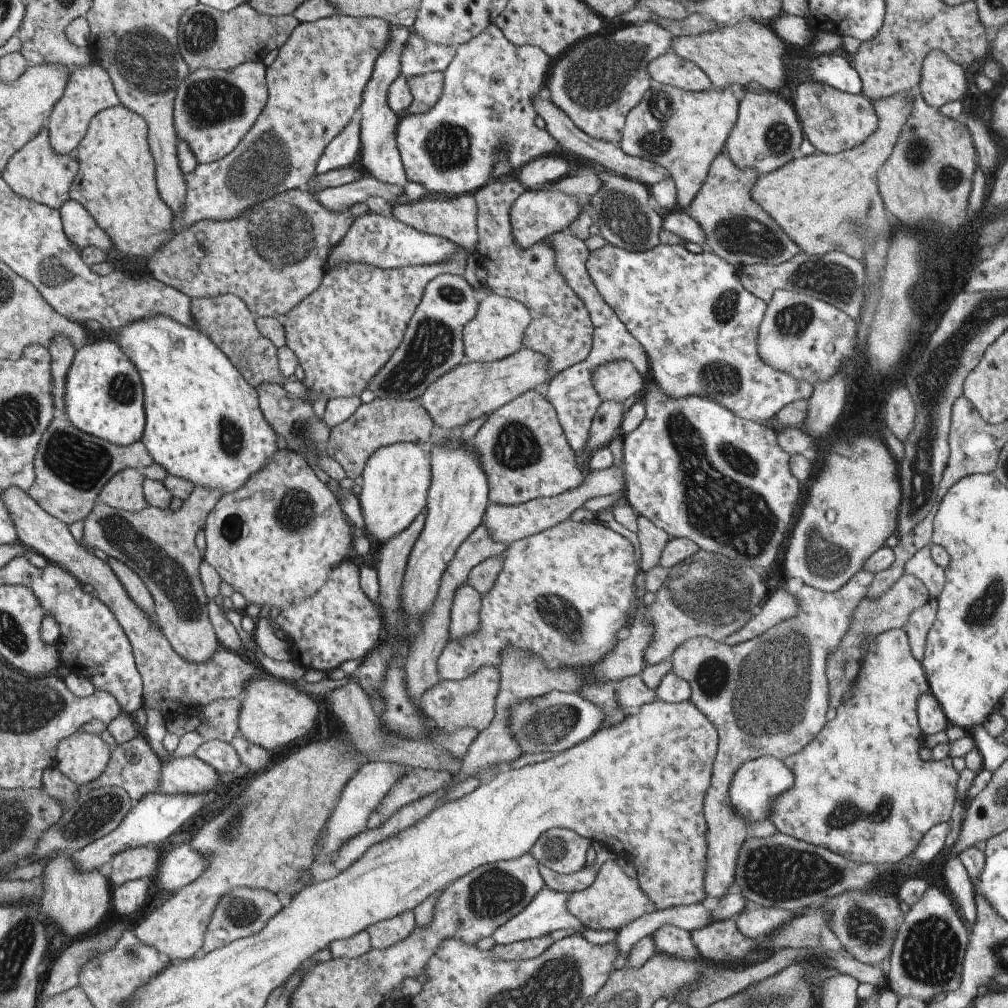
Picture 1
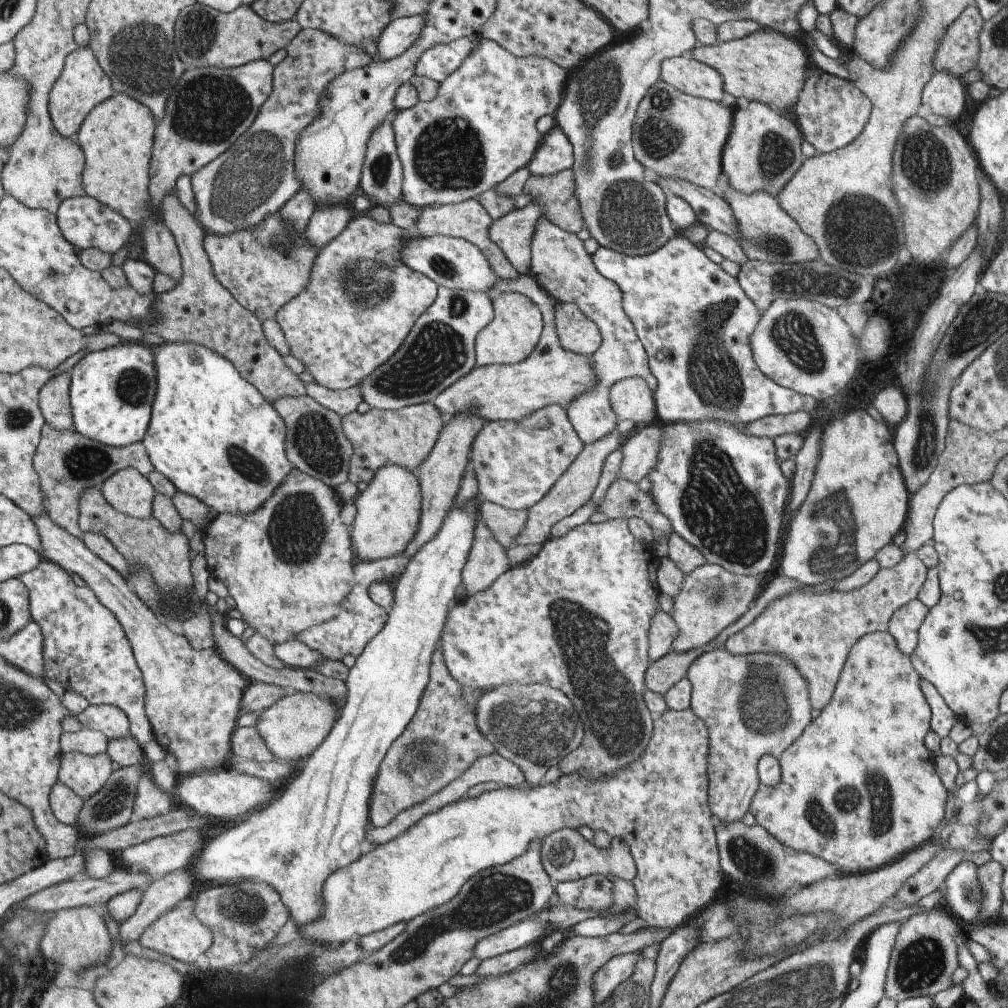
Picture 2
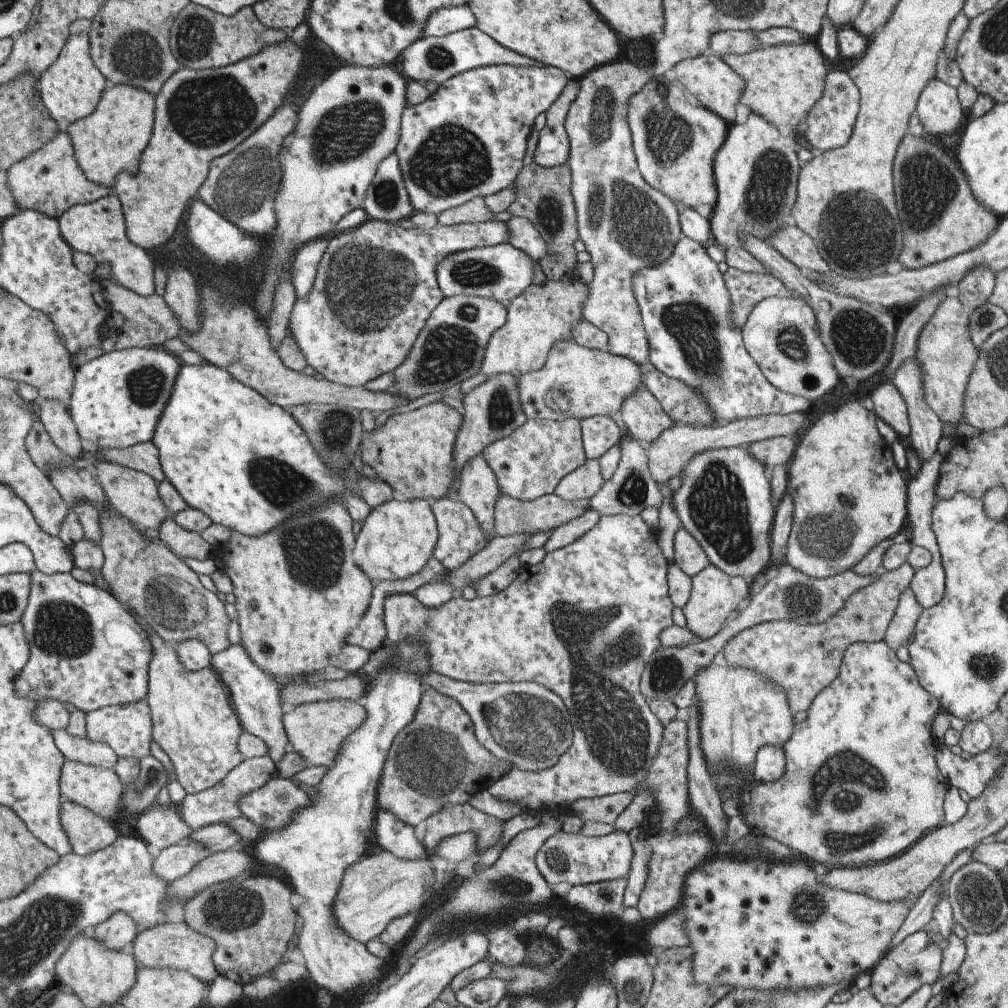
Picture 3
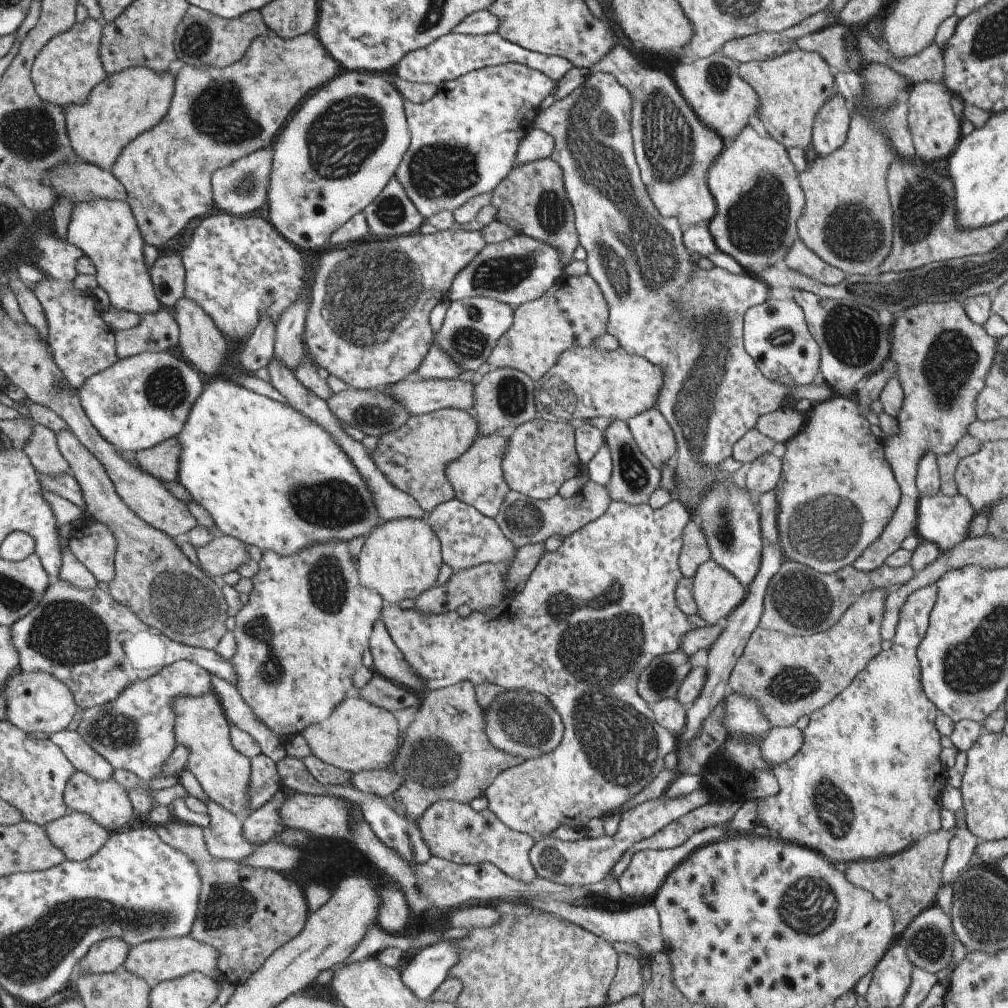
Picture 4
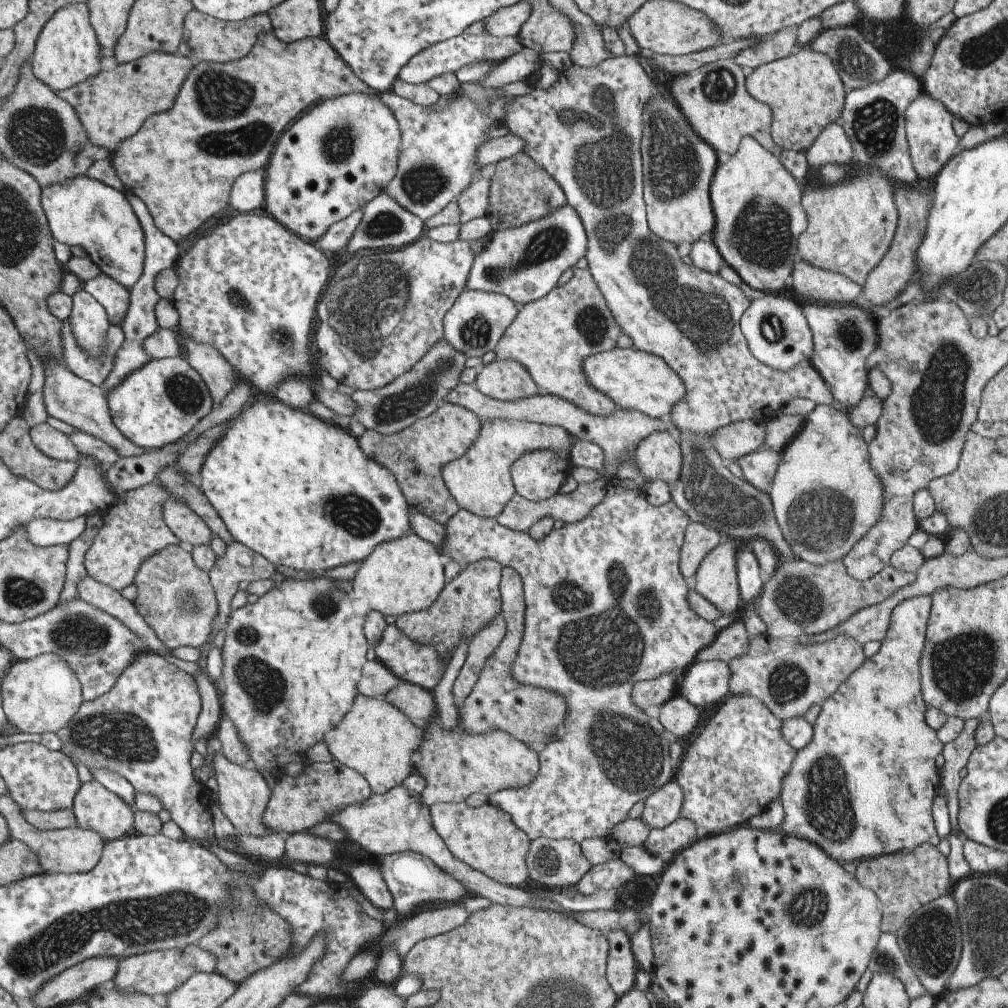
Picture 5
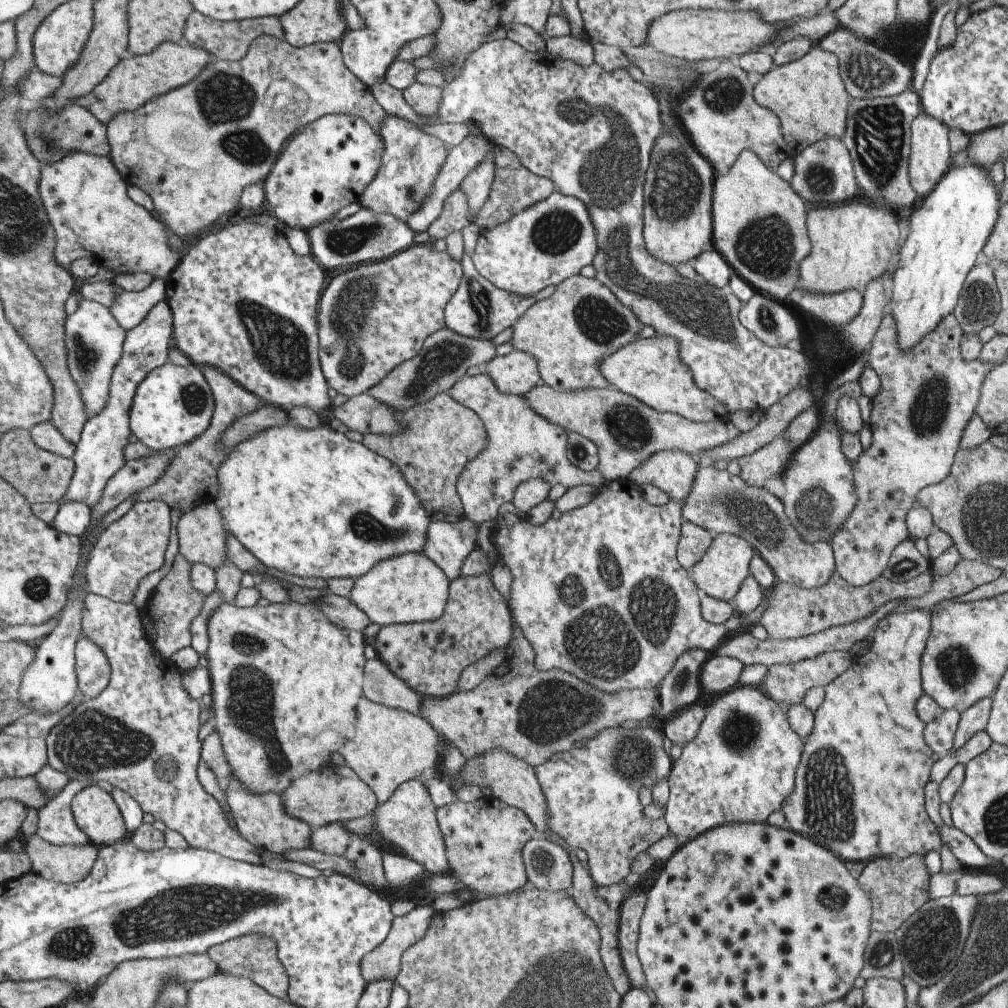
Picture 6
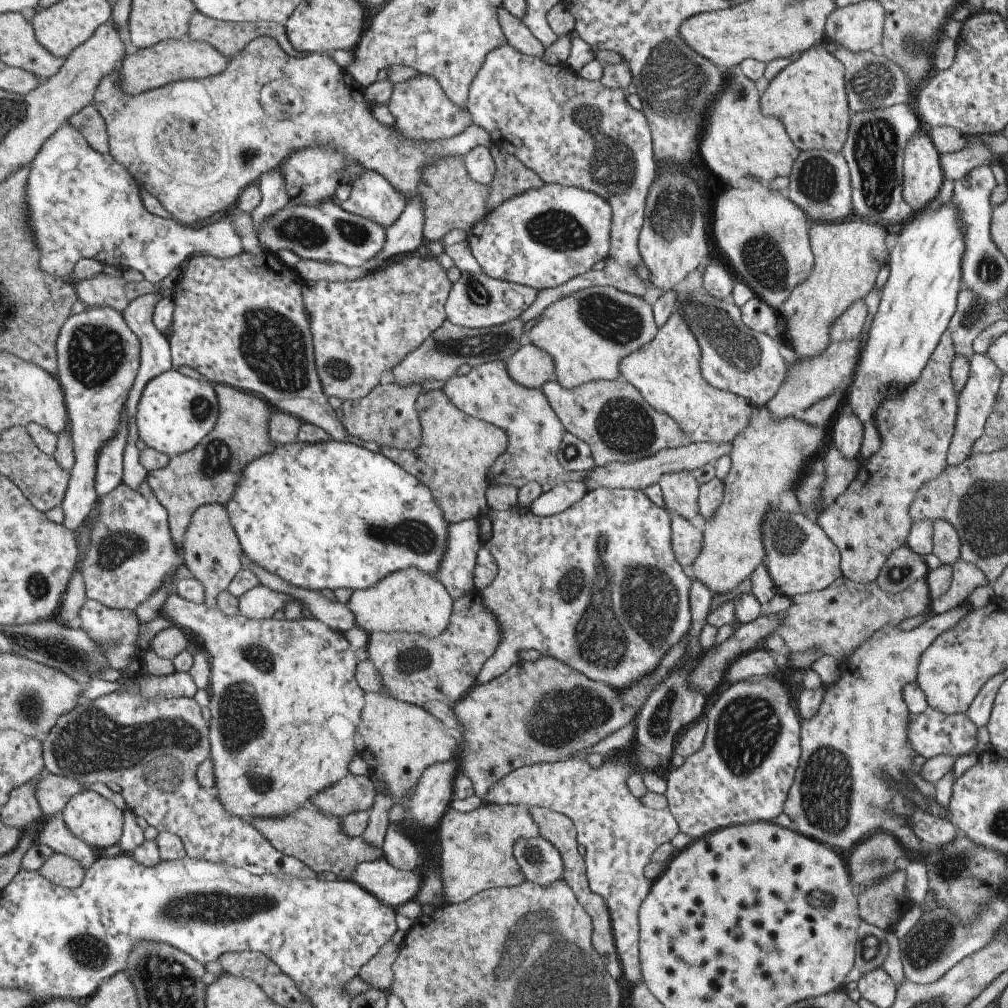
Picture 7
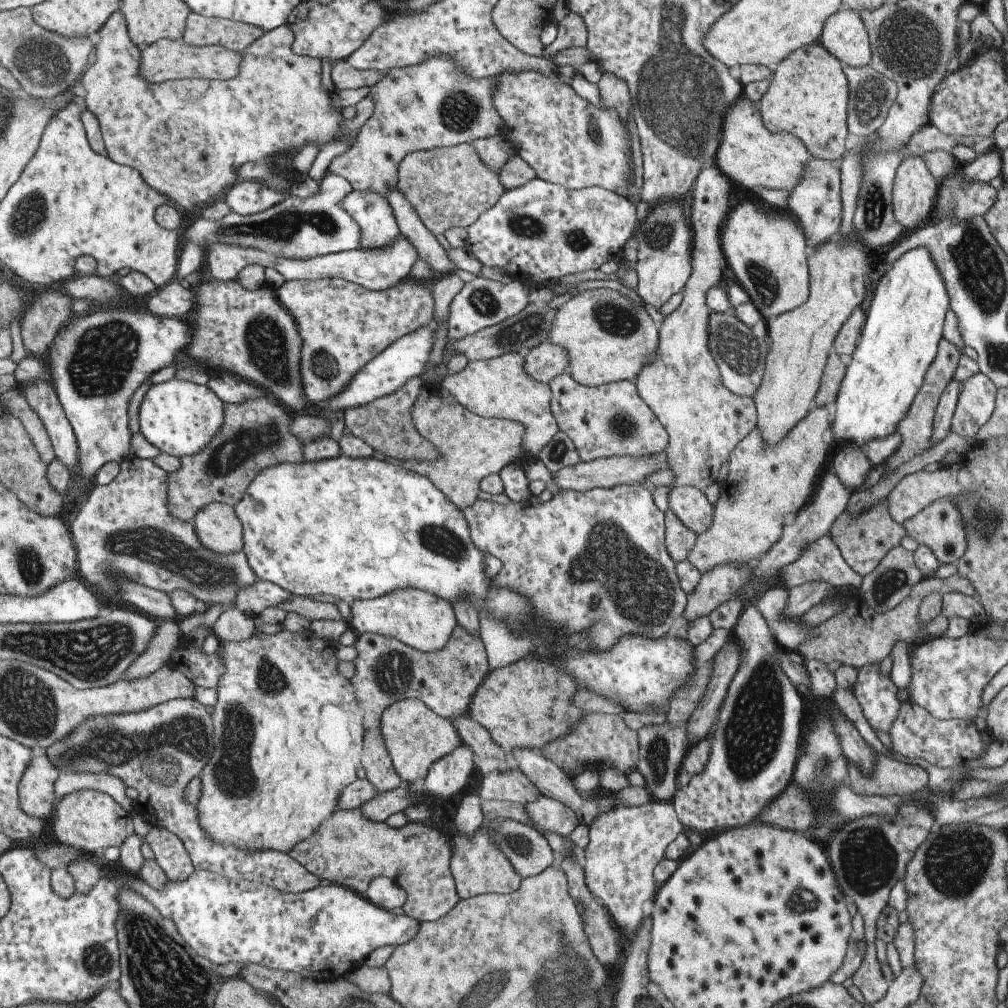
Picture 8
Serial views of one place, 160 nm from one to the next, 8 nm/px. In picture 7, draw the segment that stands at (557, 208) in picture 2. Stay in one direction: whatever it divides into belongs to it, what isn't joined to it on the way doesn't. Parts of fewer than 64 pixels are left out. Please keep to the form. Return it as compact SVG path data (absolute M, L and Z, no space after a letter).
M495 144L489 148L495 168L489 184L490 193L486 200L486 214L500 202L517 193L539 188L544 182L517 158Z

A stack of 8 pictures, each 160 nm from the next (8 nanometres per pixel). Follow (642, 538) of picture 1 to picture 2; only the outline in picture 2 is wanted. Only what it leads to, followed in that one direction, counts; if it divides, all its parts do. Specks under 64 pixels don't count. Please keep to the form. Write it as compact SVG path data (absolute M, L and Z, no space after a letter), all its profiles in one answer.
M617 477L609 485L598 502L596 511L608 519L642 518L652 528L654 538L649 544L651 548L659 539L667 539L672 531L669 519L658 512L652 496L639 490L636 481L628 481L621 477Z

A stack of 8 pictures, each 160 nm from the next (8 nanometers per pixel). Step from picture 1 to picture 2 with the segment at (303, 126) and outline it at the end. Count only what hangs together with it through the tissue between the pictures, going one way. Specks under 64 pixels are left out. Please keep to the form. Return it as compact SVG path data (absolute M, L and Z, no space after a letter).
M300 28L285 48L286 55L272 70L270 96L251 126L225 152L190 176L196 220L206 233L231 235L278 212L300 188L294 171L294 146L299 132L320 115L318 98L325 85L342 72L371 61L361 49L341 44L317 29Z

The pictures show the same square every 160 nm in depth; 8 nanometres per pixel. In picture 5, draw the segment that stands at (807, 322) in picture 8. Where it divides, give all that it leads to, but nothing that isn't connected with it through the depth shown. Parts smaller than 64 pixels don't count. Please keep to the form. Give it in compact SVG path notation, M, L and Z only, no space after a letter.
M860 168L866 174L861 178L845 180L836 186L805 186L800 203L807 219L807 228L799 235L797 259L832 273L842 274L862 286L868 272L875 268L887 252L894 237L898 217L893 199L893 186L877 170Z

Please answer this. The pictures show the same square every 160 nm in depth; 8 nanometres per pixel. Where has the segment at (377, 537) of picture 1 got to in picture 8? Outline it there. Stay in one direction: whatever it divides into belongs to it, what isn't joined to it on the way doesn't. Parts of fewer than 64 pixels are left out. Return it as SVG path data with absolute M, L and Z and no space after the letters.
M398 589L376 599L357 599L350 605L349 628L358 636L365 633L391 637L416 651L440 651L456 625L451 604L419 589Z

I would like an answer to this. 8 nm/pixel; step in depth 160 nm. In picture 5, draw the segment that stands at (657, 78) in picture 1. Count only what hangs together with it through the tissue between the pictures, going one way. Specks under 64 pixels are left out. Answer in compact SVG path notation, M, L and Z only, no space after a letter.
M721 59L673 77L671 82L671 95L678 109L693 132L715 151L717 162L721 165L733 156L744 136L753 138L768 151L776 145L770 135L771 109L749 96L745 79L741 67L733 59Z

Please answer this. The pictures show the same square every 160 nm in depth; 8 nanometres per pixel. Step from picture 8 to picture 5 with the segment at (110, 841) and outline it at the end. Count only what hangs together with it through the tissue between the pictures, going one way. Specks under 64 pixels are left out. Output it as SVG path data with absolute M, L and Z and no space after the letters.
M97 781L80 784L71 810L77 827L96 832L105 842L133 831L133 809Z

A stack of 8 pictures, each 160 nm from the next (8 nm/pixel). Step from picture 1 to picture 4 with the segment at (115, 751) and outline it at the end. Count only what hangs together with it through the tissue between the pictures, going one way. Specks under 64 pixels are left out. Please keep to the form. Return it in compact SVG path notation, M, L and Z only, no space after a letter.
M175 817L167 824L152 827L163 844L185 854L197 868L201 884L197 912L188 936L217 950L216 968L222 980L234 986L243 984L273 952L301 933L309 912L305 897L293 880L265 868L215 860L205 850L201 829Z

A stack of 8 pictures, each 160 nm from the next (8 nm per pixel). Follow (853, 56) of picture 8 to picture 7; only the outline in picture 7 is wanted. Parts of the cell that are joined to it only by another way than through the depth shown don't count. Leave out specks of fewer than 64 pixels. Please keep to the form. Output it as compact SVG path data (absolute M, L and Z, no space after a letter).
M861 1L833 9L824 22L824 42L835 43L852 53L871 50L879 44L884 9L877 1Z

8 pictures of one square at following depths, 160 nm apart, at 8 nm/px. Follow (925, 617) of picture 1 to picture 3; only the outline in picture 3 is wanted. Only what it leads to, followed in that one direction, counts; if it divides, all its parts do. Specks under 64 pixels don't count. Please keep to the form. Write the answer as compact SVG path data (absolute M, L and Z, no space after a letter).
M909 586L904 588L904 591L899 595L895 612L892 614L888 625L886 626L886 631L884 632L884 637L882 642L885 642L889 648L892 648L894 651L898 646L905 646L913 634L914 626L919 616L919 613L922 611L922 608L918 606L915 597L912 595L911 589Z

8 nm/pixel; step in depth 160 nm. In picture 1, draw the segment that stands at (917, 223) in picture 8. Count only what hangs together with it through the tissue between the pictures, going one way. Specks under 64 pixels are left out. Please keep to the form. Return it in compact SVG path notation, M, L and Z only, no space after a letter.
M931 51L922 63L916 92L930 106L938 109L944 104L966 96L965 70L941 51Z

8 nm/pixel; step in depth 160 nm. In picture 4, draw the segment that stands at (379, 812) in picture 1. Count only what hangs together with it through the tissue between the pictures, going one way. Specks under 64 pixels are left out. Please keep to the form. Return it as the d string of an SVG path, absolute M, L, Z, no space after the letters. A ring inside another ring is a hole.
M587 481L579 492L571 498L561 498L558 493L547 499L529 499L527 496L508 491L500 506L499 513L493 520L503 534L515 548L544 542L550 536L557 534L567 537L579 528L601 516L609 507L610 500L605 487ZM463 680L461 684L431 690L421 696L422 701L414 714L413 722L403 732L403 738L397 748L397 755L393 758L393 774L401 776L404 782L390 794L390 798L397 804L398 810L410 820L419 820L423 812L433 802L453 800L461 804L469 803L473 798L484 795L489 784L507 768L522 764L525 760L521 756L513 756L507 752L495 750L485 736L485 720L475 702L474 686Z

